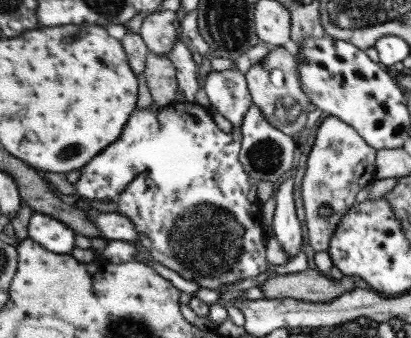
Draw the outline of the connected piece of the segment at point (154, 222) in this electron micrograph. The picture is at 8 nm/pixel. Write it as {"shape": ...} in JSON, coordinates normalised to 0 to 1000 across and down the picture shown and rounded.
{"shape":[[[416,302],[401,314],[387,314],[380,334],[384,388],[377,420],[382,420],[382,429],[358,467],[358,491],[353,503],[333,512],[333,521],[326,521],[324,533],[314,536],[302,565],[275,592],[280,598],[282,627],[314,648],[314,657],[324,663],[324,675],[333,678],[338,716],[331,716],[331,722],[348,731],[348,737],[363,749],[363,760],[367,760],[372,772],[428,805],[440,822],[450,822],[450,828],[467,828],[487,852],[504,852],[504,858],[513,861],[533,864],[538,849],[550,849],[557,840],[596,828],[596,822],[616,822],[637,805],[652,802],[652,778],[645,775],[647,710],[642,707],[642,686],[637,678],[635,598],[620,577],[625,533],[613,530],[591,503],[589,485],[579,473],[586,414],[579,379],[564,373],[564,382],[555,393],[543,391],[535,379],[528,379],[528,370],[518,361],[513,328],[494,311],[482,311],[472,302]]]}

